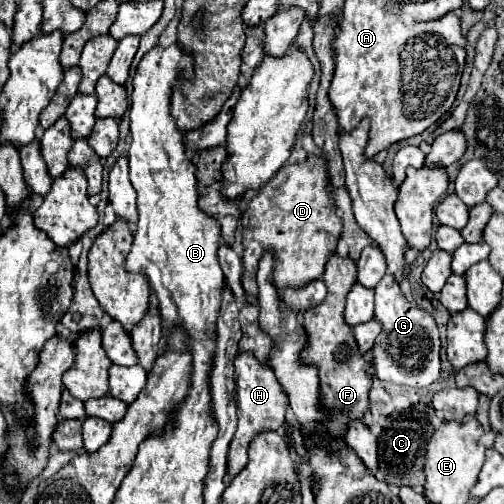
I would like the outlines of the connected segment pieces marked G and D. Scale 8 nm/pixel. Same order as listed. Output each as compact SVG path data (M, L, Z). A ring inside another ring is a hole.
M387 273L375 287L375 319L383 325L373 345L375 377L403 387L429 387L439 379L441 341L435 319L421 307L409 303L401 293L395 277Z
M311 155L303 163L283 165L275 177L265 183L259 193L249 201L243 211L243 287L247 295L257 299L255 271L263 253L275 253L275 285L283 287L303 287L305 283L319 279L323 275L327 257L335 251L337 239L341 235L341 219L337 217L337 207L327 191L329 175L327 161L323 157Z

